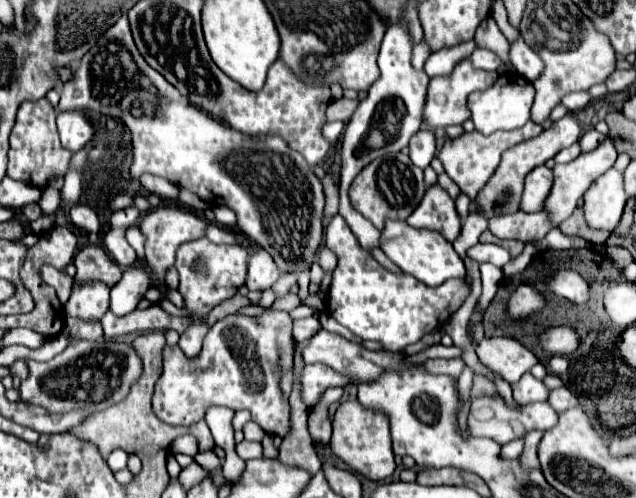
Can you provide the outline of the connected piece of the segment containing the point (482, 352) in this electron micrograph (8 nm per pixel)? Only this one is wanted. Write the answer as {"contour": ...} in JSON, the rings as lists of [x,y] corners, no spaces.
{"contour":[[[485,337],[477,343],[477,357],[509,383],[519,381],[537,363],[537,357],[511,337]]]}

